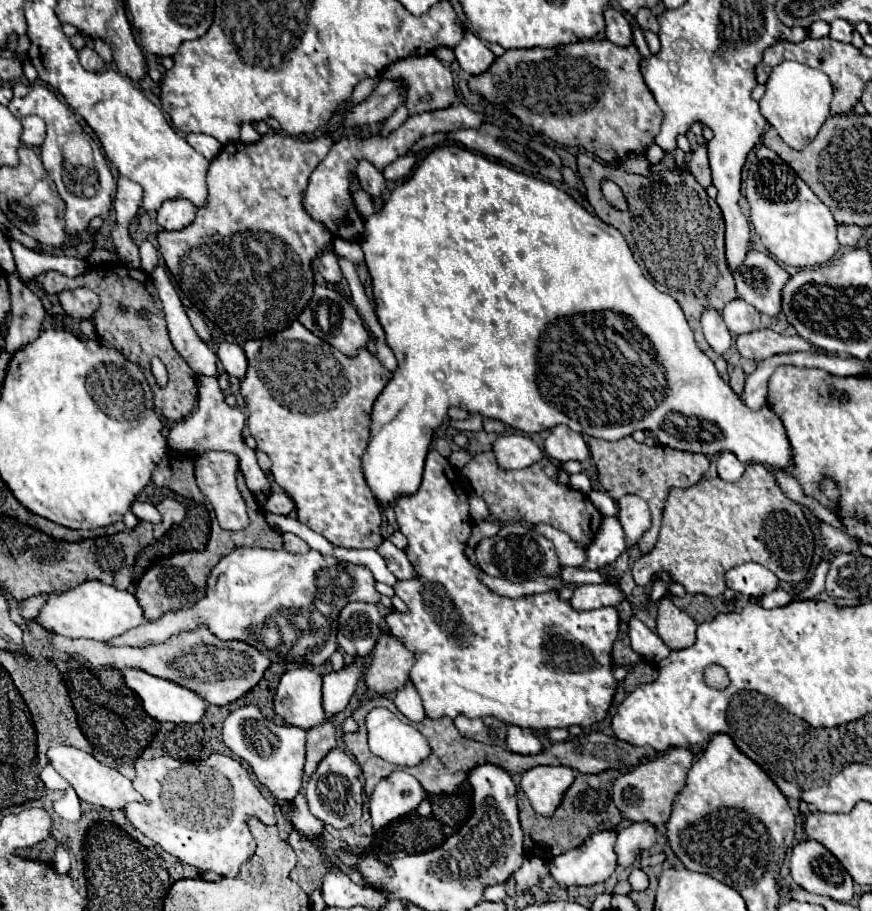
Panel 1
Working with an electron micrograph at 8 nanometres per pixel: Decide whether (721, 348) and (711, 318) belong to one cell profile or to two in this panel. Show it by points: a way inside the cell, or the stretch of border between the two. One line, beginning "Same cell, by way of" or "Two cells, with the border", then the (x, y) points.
Same cell, by way of (710, 333)

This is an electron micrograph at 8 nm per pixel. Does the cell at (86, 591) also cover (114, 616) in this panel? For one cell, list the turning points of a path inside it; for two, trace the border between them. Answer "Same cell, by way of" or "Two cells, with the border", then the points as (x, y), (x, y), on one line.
Same cell, by way of (100, 602)

